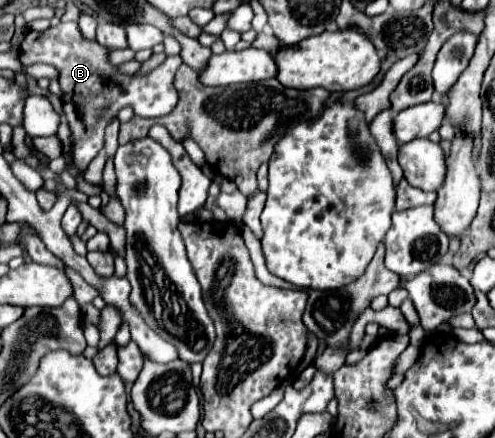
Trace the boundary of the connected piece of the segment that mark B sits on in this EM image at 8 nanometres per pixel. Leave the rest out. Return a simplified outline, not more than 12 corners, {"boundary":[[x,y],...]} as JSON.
{"boundary":[[76,22],[28,34],[20,62],[60,70],[74,166],[84,174],[120,108],[174,110],[166,58],[148,76],[124,76],[108,48]]}

